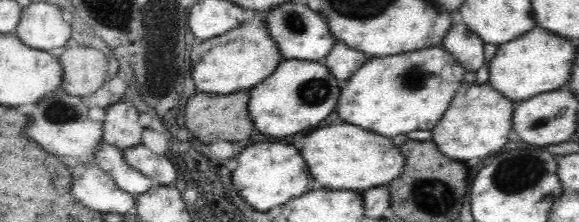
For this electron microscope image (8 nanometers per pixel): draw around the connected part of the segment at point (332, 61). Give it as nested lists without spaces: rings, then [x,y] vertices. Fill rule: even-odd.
[[[341,41],[332,45],[330,53],[324,57],[324,65],[329,69],[330,74],[334,76],[341,84],[350,79],[364,63],[369,60],[369,56],[364,52],[352,49]]]

